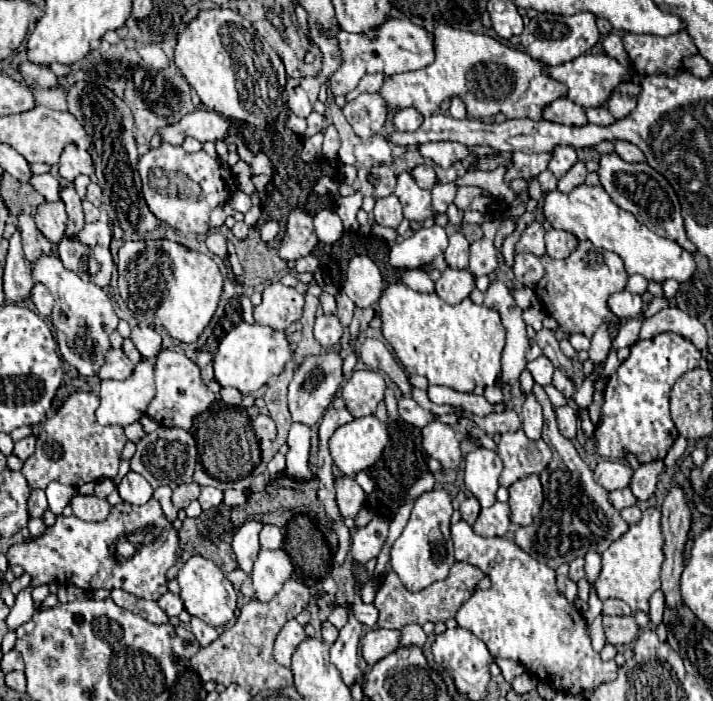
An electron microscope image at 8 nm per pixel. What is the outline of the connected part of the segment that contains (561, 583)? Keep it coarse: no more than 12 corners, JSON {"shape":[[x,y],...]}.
{"shape":[[559,566],[557,588],[569,602],[577,598],[577,584],[569,578],[569,566]]}

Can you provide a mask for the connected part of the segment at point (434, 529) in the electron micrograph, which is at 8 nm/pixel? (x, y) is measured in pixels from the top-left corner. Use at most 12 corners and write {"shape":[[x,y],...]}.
{"shape":[[421,494],[391,566],[409,590],[423,590],[455,564],[451,496]]}

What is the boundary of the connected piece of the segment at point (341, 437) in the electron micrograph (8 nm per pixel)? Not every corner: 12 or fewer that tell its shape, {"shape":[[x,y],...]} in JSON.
{"shape":[[371,414],[337,428],[329,452],[343,474],[373,466],[387,424]]}

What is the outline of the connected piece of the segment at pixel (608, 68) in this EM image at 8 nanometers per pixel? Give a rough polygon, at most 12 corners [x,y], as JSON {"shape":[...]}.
{"shape":[[583,54],[543,72],[583,108],[605,104],[629,80],[607,54]]}

